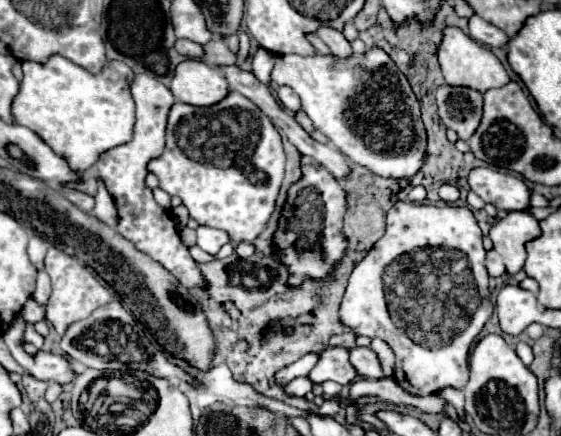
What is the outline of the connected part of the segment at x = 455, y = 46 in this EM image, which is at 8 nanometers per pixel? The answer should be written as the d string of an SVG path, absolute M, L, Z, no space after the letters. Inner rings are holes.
M458 28L444 30L444 40L438 48L438 60L440 60L442 74L444 74L444 80L448 86L466 86L466 88L472 88L478 92L486 92L490 88L502 88L510 80L504 66L500 64L500 60L490 50L486 50L484 46L474 42L470 36L466 36Z

